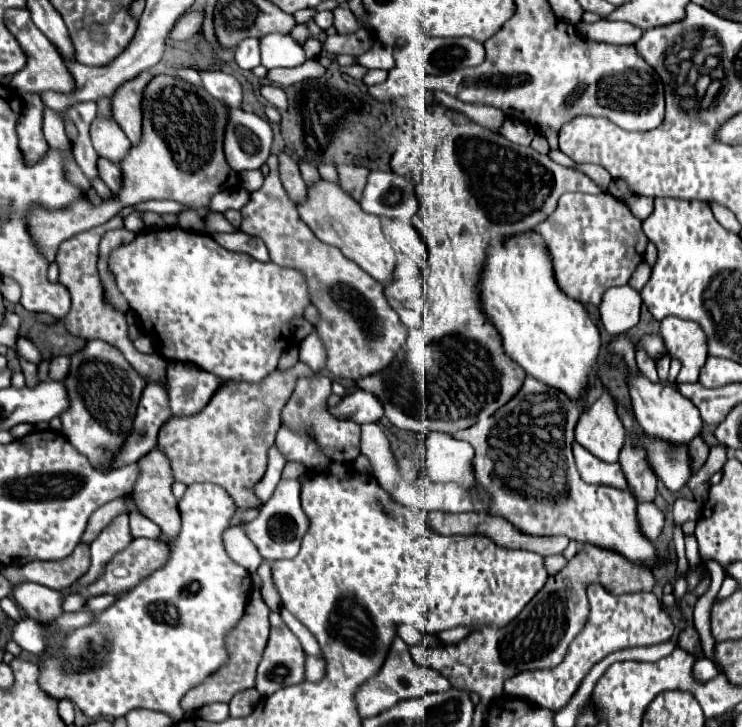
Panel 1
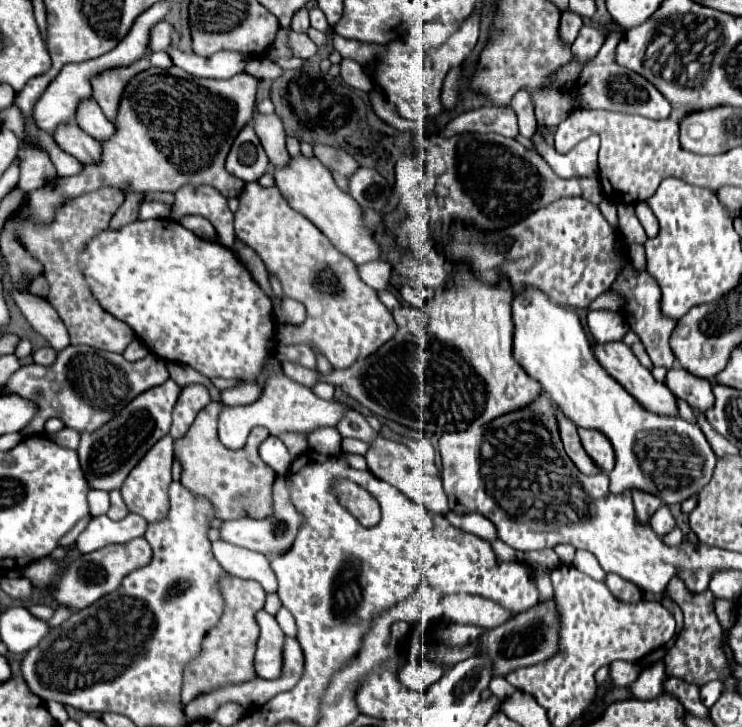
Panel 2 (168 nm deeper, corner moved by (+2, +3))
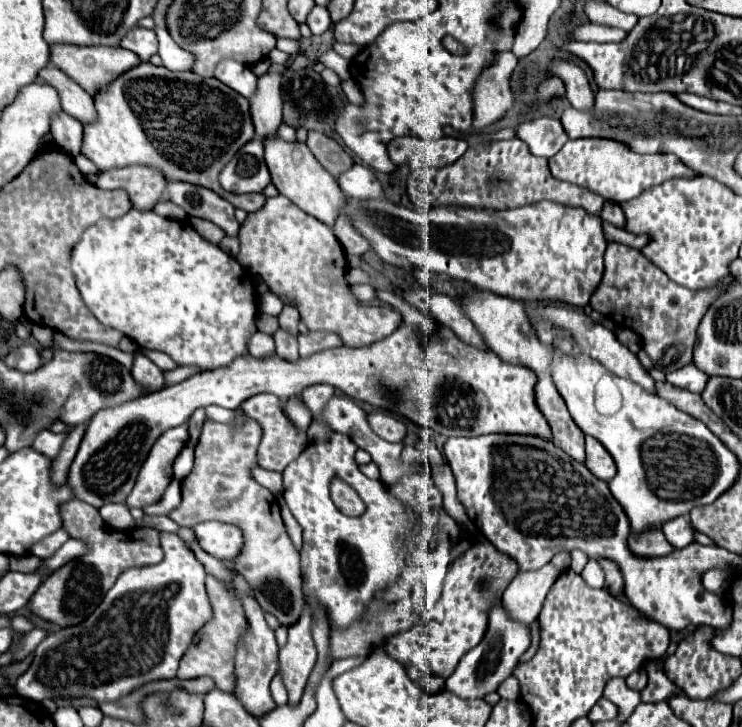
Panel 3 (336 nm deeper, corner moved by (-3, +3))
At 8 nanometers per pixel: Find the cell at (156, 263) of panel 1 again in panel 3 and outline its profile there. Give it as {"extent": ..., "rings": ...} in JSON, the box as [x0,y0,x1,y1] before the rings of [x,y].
{"extent":[71,210,257,370],"rings":[[[129,210],[125,216],[121,216],[119,220],[103,220],[93,224],[91,228],[85,230],[83,238],[75,244],[73,256],[71,256],[71,268],[77,280],[77,288],[81,292],[83,302],[87,304],[87,308],[97,316],[99,322],[103,322],[105,326],[111,326],[119,332],[123,332],[125,336],[129,336],[137,346],[147,348],[147,350],[159,350],[169,354],[179,366],[195,366],[199,370],[217,370],[217,368],[227,368],[237,356],[247,356],[249,354],[249,338],[257,332],[255,326],[255,318],[257,318],[257,288],[255,288],[255,280],[253,276],[227,252],[223,252],[219,246],[203,240],[199,234],[195,234],[195,230],[191,230],[191,226],[187,226],[185,222],[179,220],[167,220],[157,216],[153,210],[141,212],[141,210]]]}

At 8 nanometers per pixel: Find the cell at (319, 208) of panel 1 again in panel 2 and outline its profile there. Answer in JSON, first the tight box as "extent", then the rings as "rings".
{"extent":[274,154,380,266],"rings":[[[304,154],[290,158],[290,162],[282,168],[274,168],[274,180],[280,190],[280,194],[286,198],[286,202],[300,214],[304,214],[328,240],[350,260],[354,260],[356,266],[378,260],[380,250],[376,246],[374,236],[364,228],[362,222],[362,208],[354,198],[350,198],[348,192],[342,192],[334,180],[330,178],[330,172],[318,158],[306,158]]]}

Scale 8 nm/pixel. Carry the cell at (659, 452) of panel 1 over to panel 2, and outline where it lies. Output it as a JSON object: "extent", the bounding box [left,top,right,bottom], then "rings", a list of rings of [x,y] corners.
{"extent":[512,290,716,504],"rings":[[[526,290],[512,300],[512,320],[514,320],[514,358],[518,364],[536,378],[544,392],[560,406],[560,410],[580,428],[590,428],[606,434],[616,454],[616,468],[610,472],[610,490],[622,494],[624,490],[642,490],[658,496],[662,504],[680,504],[696,496],[712,478],[716,466],[716,454],[710,448],[706,436],[694,422],[686,422],[680,416],[664,418],[662,414],[650,414],[640,402],[630,396],[594,358],[590,340],[582,330],[576,312],[566,310],[538,290]]]}

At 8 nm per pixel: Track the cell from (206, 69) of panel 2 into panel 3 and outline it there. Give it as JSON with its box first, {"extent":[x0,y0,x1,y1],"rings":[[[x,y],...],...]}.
{"extent":[155,28,195,70],"rings":[[[155,28],[155,32],[159,38],[159,56],[163,58],[163,66],[169,70],[191,70],[195,56],[175,44],[165,28]]]}

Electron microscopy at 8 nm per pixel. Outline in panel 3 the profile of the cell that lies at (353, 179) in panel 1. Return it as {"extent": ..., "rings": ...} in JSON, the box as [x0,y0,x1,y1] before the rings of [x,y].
{"extent":[307,130,353,178],"rings":[[[311,130],[307,138],[307,146],[333,178],[339,178],[345,170],[353,166],[353,158],[333,138],[321,132]]]}

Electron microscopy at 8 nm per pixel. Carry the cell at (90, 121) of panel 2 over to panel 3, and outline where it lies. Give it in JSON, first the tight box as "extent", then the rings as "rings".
{"extent":[39,64,97,124],"rings":[[[53,64],[45,66],[39,72],[39,78],[59,90],[59,96],[61,96],[61,102],[63,102],[63,110],[69,116],[77,118],[81,124],[97,120],[97,110],[95,110],[93,96],[89,96],[77,82],[73,82],[57,66],[53,66]]]}

